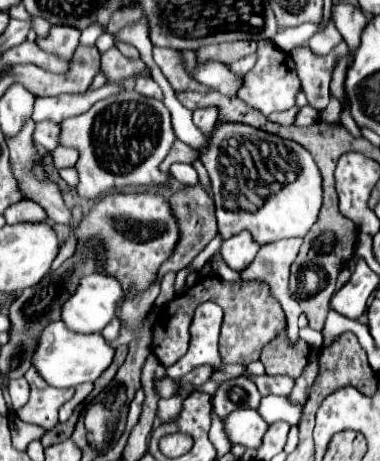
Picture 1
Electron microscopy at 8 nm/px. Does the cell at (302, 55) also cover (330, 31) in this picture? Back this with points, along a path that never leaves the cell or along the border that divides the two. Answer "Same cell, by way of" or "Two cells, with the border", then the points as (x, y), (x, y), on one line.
Two cells, with the border (307, 45), (312, 49), (312, 52), (314, 54), (326, 55), (331, 53), (331, 51), (335, 49), (335, 47), (343, 40)

